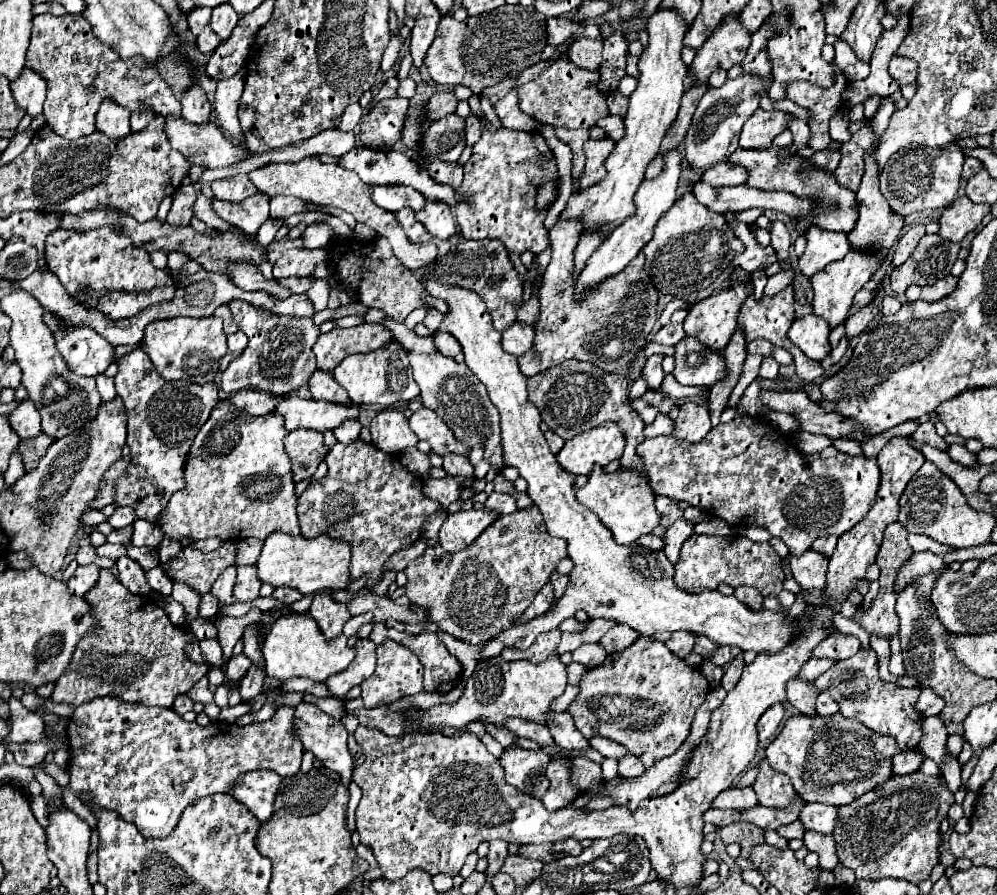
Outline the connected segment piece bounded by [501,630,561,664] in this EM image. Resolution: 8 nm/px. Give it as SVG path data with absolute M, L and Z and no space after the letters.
M551 630L545 634L539 634L537 640L531 644L531 648L527 650L517 650L517 648L505 648L501 652L501 658L513 662L513 660L529 660L529 662L543 662L549 654L553 654L559 646L561 640L561 630Z

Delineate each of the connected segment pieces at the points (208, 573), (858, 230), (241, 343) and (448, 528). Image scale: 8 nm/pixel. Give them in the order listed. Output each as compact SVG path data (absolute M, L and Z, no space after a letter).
M225 542L221 548L213 550L213 552L201 552L201 550L195 550L195 548L181 548L181 552L177 556L173 556L169 562L163 564L163 570L167 572L167 576L173 580L173 582L183 582L187 584L189 588L193 588L197 594L207 594L213 586L213 582L219 578L219 574L227 568L227 566L233 566L237 560L237 546L233 542Z
M869 150L867 156L865 156L865 174L863 174L861 186L859 186L859 190L857 190L859 220L857 220L857 226L849 232L847 240L849 240L851 248L859 248L859 250L869 248L869 244L875 244L875 246L879 248L883 260L885 260L887 254L889 254L889 250L891 250L891 246L897 242L897 236L899 236L899 232L903 230L905 220L903 220L903 216L895 214L895 212L889 208L887 200L883 198L883 194L881 194L881 190L879 190L879 168L875 168L875 160L871 160L869 156L871 156L871 150Z
M239 330L239 332L235 332L235 334L231 334L231 336L227 338L227 346L229 346L229 352L219 360L219 370L221 370L221 372L229 366L231 360L235 360L235 358L245 350L245 346L247 346L247 336Z
M487 508L467 510L467 512L461 510L455 514L449 514L439 532L441 546L447 552L459 552L467 548L497 518L499 518L499 512L487 510Z

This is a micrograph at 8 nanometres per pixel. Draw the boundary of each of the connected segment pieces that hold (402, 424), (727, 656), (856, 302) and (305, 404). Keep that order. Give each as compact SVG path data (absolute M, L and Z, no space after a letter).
M397 410L379 412L371 422L371 434L373 444L387 454L399 454L419 442L415 432L411 432L405 414Z
M721 646L709 660L711 662L719 662L719 666L723 666L723 664L729 664L735 656L739 656L741 654L741 650L739 648L731 648L731 646Z
M859 290L855 294L855 298L853 298L853 310L857 312L859 308L867 306L869 302L873 302L873 298L875 298L875 292L871 292L871 290Z
M287 396L277 408L277 414L285 418L287 430L297 428L311 428L317 432L335 430L345 420L359 418L357 404L335 404L335 402L317 402L317 400L303 400L297 396Z

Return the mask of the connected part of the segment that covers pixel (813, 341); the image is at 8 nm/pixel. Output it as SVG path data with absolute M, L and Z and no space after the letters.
M815 314L797 318L789 328L791 342L799 346L811 360L821 360L831 352L829 334L831 334L831 326L827 324L827 320Z

